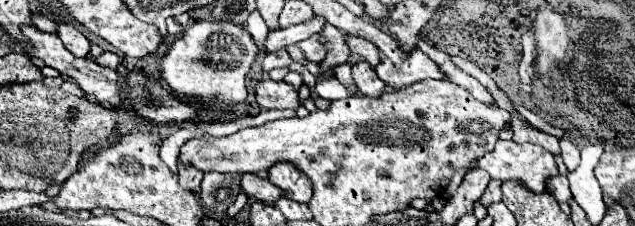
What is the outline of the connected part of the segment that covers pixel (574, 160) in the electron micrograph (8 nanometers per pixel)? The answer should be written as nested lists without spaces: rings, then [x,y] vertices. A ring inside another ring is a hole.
[[[562,138],[560,140],[560,148],[562,148],[562,160],[566,164],[568,170],[574,170],[580,164],[580,150],[576,144],[572,144],[570,140]]]

